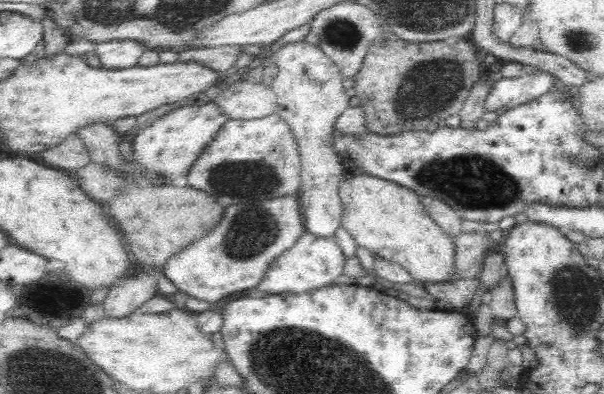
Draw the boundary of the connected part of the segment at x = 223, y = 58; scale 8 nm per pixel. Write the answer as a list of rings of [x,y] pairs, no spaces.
[[[223,46],[218,48],[194,47],[180,49],[179,60],[182,62],[199,62],[218,72],[224,72],[234,66],[243,53],[243,47]]]

